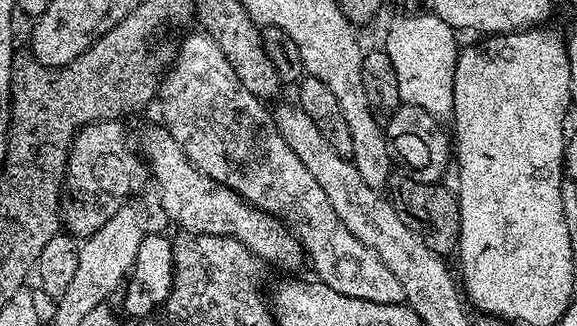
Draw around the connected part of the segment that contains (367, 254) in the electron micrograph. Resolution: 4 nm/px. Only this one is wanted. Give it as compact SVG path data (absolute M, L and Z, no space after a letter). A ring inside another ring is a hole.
M196 29L193 35L187 35L185 34L183 36L185 39L181 43L178 43L176 58L163 76L158 92L160 115L164 118L161 119L163 126L168 128L169 133L174 137L174 141L178 141L182 153L186 153L188 160L202 174L209 175L215 183L222 183L232 191L238 192L242 198L256 204L257 207L263 209L268 215L279 216L284 226L306 248L307 254L310 256L310 267L312 263L313 269L316 270L315 278L319 282L330 285L330 289L338 289L338 293L346 293L346 297L362 298L364 301L376 301L379 304L385 305L404 303L405 297L402 293L402 284L398 281L398 277L394 277L394 273L390 273L390 269L386 269L386 265L382 265L382 261L378 257L378 253L374 253L374 249L362 245L362 241L358 241L358 237L354 237L354 233L350 233L350 229L346 229L346 225L342 225L342 217L338 217L338 213L334 213L334 205L330 205L330 197L326 197L326 192L322 189L322 185L318 185L314 173L310 173L310 169L306 169L306 165L302 165L302 161L298 161L298 153L294 153L294 149L290 149L290 145L286 143L286 137L276 127L270 111L264 108L267 106L261 100L257 99L254 93L250 93L246 89L246 85L242 85L242 81L238 81L238 73L234 73L230 61L226 61L226 53L222 53L222 49L218 49L216 42L210 36L204 34L203 30Z

